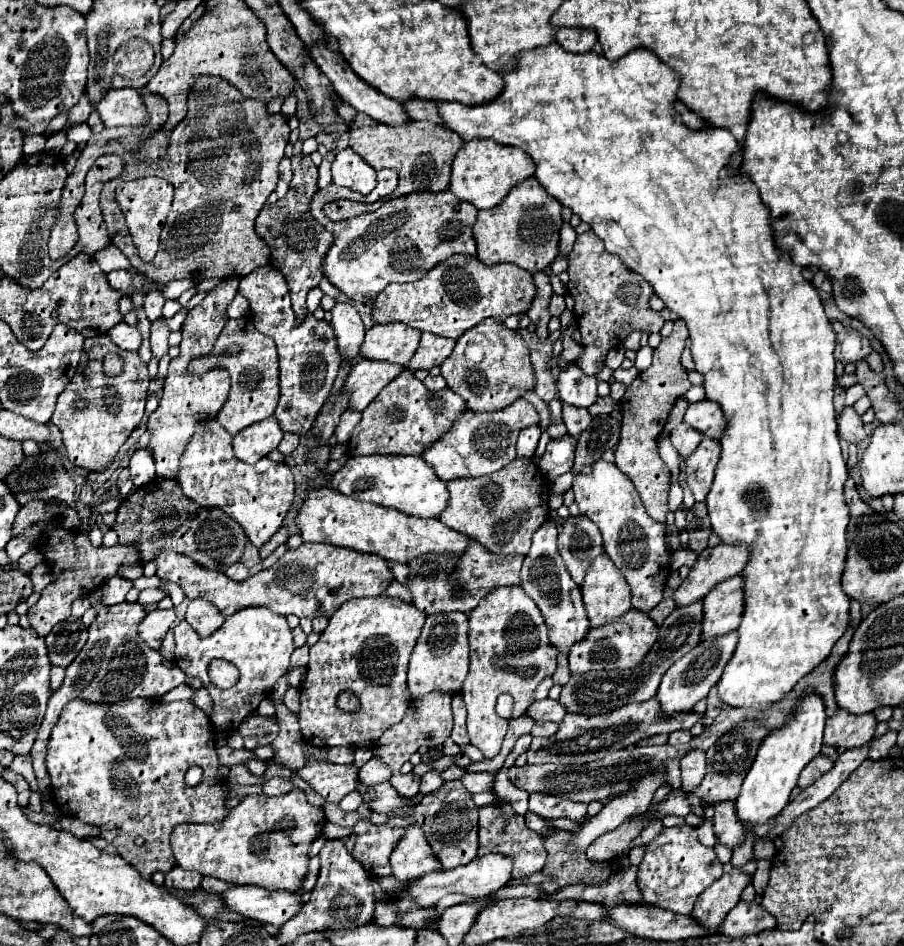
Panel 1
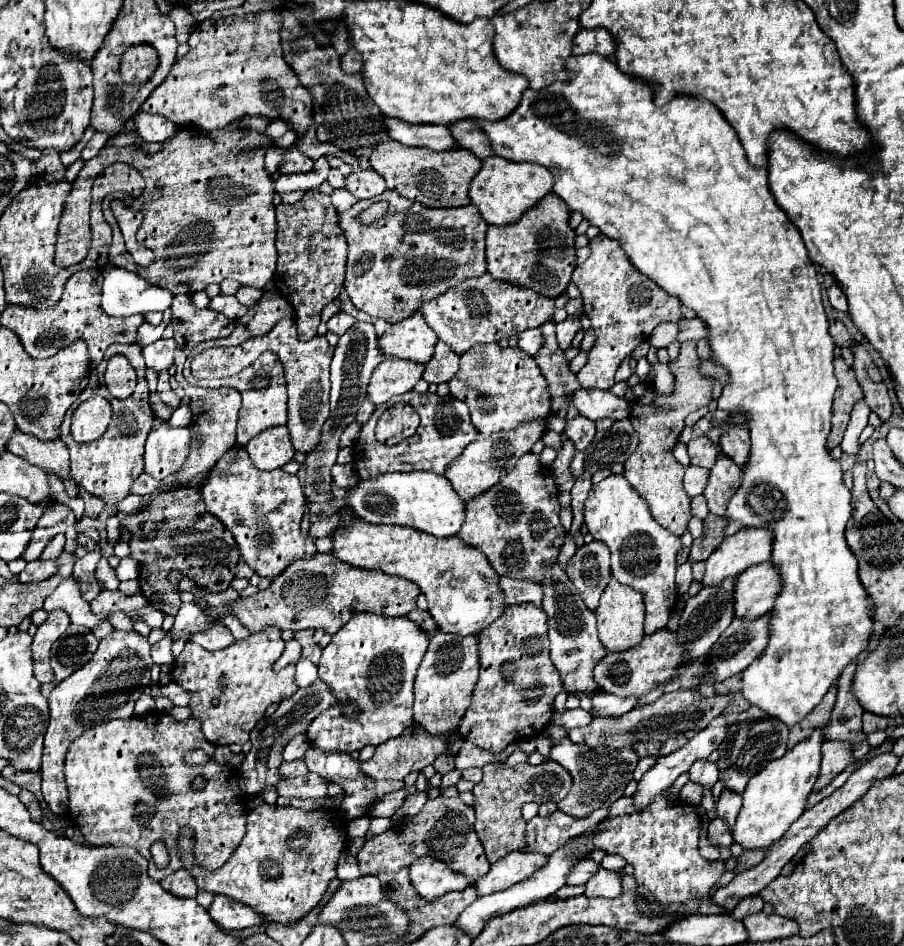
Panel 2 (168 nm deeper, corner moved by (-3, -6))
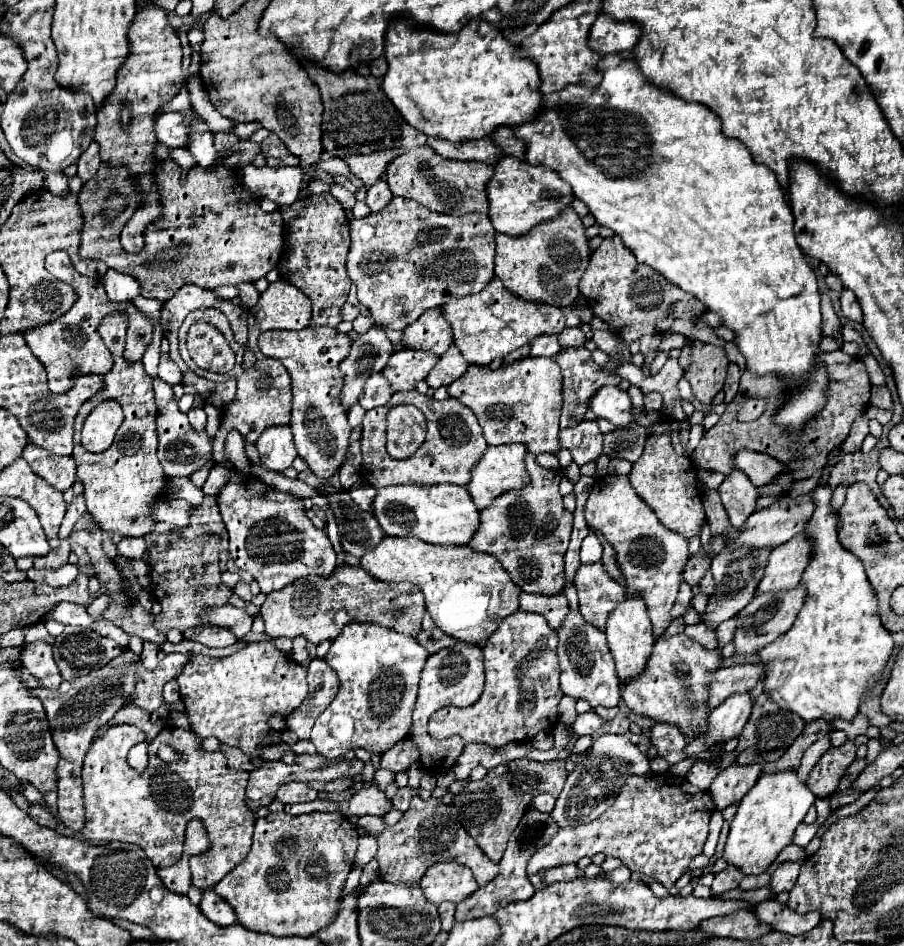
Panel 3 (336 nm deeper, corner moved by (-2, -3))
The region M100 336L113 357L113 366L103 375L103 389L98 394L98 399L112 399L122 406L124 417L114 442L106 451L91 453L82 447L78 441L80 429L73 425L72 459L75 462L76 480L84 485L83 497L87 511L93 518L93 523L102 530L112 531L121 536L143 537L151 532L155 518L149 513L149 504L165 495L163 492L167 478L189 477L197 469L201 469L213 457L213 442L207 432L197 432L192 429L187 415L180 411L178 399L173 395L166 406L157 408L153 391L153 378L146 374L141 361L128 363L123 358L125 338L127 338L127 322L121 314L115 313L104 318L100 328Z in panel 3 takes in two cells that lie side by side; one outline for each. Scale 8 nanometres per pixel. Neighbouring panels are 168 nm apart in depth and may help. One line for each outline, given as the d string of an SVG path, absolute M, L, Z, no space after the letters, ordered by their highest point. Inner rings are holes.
M115 313L104 318L100 328L100 336L110 354L113 357L113 366L110 371L103 375L103 389L98 394L98 399L112 399L122 406L124 417L120 428L114 438L114 442L106 451L91 453L82 447L78 441L80 429L73 425L73 448L71 450L72 459L75 462L76 480L84 485L83 497L86 502L87 511L93 518L93 523L102 530L112 531L121 536L143 537L151 532L155 524L155 518L149 513L149 504L157 498L165 495L163 492L166 486L167 476L163 473L162 467L157 458L158 439L155 434L155 417L157 415L157 405L153 391L153 378L146 374L144 364L141 361L128 363L123 358L125 348L125 338L127 338L127 322L121 314Z
M173 395L170 402L157 410L155 417L155 434L157 434L157 458L167 478L189 477L197 469L201 469L213 457L213 442L207 432L192 429L187 415L180 411L178 399Z

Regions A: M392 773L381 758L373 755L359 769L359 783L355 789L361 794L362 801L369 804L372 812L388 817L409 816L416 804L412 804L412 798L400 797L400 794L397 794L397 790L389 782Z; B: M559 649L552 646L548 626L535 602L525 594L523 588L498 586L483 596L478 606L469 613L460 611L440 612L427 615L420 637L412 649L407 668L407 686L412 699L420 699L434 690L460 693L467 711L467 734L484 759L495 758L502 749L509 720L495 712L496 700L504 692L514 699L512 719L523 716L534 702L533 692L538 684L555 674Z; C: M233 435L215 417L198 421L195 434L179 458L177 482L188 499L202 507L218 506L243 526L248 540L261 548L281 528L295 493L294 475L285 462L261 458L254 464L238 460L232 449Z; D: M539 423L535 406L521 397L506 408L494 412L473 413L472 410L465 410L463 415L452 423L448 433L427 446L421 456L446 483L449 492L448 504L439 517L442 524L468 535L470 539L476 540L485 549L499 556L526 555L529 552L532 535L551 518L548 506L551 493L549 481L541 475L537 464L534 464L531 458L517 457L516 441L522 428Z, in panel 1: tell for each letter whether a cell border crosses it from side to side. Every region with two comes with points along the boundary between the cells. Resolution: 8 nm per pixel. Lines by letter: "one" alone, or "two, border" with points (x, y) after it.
A: two, border (388, 781), (377, 782), (371, 786), (359, 783)
B: two, border (469, 613), (467, 629), (468, 668), (460, 692)
C: one
D: two, border (517, 457), (486, 475), (456, 477), (445, 482)

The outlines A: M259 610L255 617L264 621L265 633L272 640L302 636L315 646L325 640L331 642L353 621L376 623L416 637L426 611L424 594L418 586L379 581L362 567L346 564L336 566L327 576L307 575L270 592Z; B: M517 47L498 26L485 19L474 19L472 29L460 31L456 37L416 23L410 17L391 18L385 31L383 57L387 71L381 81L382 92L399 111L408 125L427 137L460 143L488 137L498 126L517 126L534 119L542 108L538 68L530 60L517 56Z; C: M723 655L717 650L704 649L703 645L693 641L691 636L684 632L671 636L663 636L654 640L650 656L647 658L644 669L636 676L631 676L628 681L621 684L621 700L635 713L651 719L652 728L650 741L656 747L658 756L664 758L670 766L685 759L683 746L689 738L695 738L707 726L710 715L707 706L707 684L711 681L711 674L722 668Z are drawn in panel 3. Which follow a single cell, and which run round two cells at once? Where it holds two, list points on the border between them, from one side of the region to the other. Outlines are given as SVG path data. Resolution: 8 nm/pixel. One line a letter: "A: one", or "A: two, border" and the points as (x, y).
A: one
B: one
C: two, border (652, 720), (656, 719), (673, 724), (688, 738)

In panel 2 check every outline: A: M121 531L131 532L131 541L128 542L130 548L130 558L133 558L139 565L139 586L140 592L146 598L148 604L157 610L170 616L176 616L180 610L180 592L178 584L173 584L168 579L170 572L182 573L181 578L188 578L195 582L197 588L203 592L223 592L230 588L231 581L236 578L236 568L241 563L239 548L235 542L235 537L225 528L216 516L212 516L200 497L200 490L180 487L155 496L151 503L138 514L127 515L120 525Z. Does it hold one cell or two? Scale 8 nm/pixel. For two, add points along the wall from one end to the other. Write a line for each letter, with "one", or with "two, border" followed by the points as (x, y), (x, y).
A: one

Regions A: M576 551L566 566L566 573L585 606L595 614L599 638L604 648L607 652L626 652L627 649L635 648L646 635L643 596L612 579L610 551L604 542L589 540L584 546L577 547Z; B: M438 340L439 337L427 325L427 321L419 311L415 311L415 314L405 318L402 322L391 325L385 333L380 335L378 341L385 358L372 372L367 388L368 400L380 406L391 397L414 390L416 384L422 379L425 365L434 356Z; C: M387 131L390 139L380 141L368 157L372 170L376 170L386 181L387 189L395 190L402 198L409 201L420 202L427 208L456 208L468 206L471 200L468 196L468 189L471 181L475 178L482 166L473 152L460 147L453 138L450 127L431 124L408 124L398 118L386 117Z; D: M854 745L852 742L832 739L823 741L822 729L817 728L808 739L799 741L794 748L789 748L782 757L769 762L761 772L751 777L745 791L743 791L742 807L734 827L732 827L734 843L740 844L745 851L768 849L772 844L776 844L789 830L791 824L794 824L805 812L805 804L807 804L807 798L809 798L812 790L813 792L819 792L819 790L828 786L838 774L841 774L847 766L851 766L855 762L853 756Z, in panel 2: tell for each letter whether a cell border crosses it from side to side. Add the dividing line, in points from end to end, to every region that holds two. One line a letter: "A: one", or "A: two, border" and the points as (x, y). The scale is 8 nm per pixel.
A: two, border (612, 579), (603, 589), (595, 612)
B: two, border (385, 358), (387, 356), (402, 357), (426, 364)
C: two, border (390, 139), (395, 139), (409, 146), (428, 147), (435, 151), (459, 147)
D: two, border (823, 741), (820, 748), (819, 773), (812, 789)

